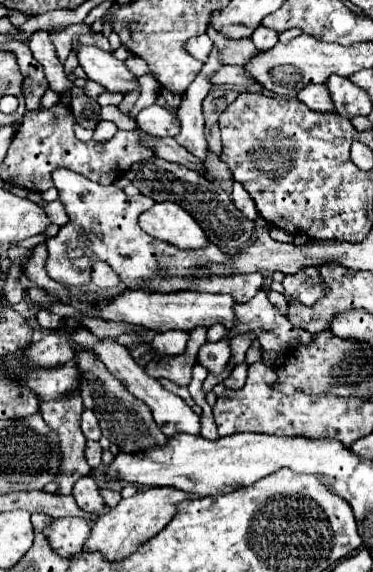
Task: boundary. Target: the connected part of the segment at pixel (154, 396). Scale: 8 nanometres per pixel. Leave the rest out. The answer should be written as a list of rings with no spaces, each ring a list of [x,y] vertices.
[[[82,327],[74,331],[74,343],[82,345],[84,349],[94,351],[94,353],[104,361],[104,365],[110,369],[110,373],[114,373],[114,377],[118,377],[118,381],[122,381],[124,387],[126,387],[138,401],[144,401],[144,403],[150,407],[156,425],[162,429],[162,433],[164,433],[166,437],[174,437],[174,435],[180,433],[180,431],[182,431],[182,433],[190,433],[190,435],[200,435],[200,417],[198,417],[178,395],[166,391],[164,387],[160,387],[160,383],[158,383],[156,379],[148,377],[148,375],[144,373],[144,369],[136,365],[136,361],[130,357],[130,353],[128,353],[128,349],[126,349],[124,345],[116,343],[114,339],[98,339],[98,337],[92,335],[88,329],[82,329]]]

